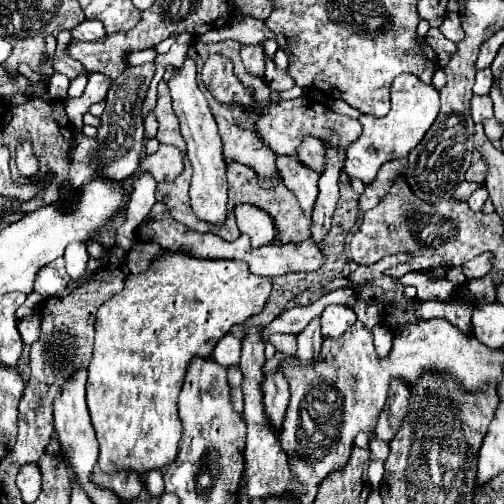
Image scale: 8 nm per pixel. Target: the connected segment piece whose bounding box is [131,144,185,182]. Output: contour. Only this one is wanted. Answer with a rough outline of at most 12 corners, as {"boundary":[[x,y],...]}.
{"boundary":[[161,144],[141,158],[137,174],[147,170],[157,182],[171,182],[183,172],[185,156]]}

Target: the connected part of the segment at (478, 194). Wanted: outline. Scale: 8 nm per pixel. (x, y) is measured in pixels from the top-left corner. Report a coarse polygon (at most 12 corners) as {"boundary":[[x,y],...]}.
{"boundary":[[479,188],[467,200],[473,212],[483,208],[487,198],[487,190]]}

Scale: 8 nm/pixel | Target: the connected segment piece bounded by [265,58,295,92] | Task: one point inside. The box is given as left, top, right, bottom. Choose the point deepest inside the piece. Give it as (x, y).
(279, 81)

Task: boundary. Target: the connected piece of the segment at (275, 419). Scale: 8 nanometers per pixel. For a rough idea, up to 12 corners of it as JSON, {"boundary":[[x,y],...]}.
{"boundary":[[281,372],[265,376],[263,406],[275,430],[289,404],[289,386]]}

